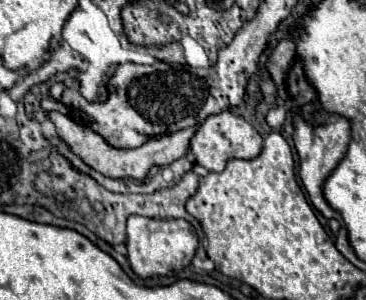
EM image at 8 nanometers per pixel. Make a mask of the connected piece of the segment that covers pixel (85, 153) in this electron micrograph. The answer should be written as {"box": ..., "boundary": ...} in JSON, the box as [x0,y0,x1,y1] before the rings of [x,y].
{"box":[49,112,199,180],"boundary":[[[49,112],[49,120],[55,124],[57,136],[87,166],[95,168],[97,172],[101,172],[103,176],[109,176],[109,178],[131,178],[131,180],[145,180],[151,166],[165,166],[165,164],[171,164],[175,160],[183,158],[189,152],[191,138],[199,130],[199,126],[193,126],[193,128],[185,128],[181,132],[173,132],[169,136],[153,138],[153,140],[149,140],[149,144],[143,144],[141,148],[135,148],[135,150],[117,150],[117,148],[109,148],[109,144],[105,144],[105,140],[101,140],[101,136],[93,136],[93,132],[81,132],[81,128],[77,128],[77,124],[73,124],[73,120],[69,120],[69,116],[65,116],[61,112]]]}

